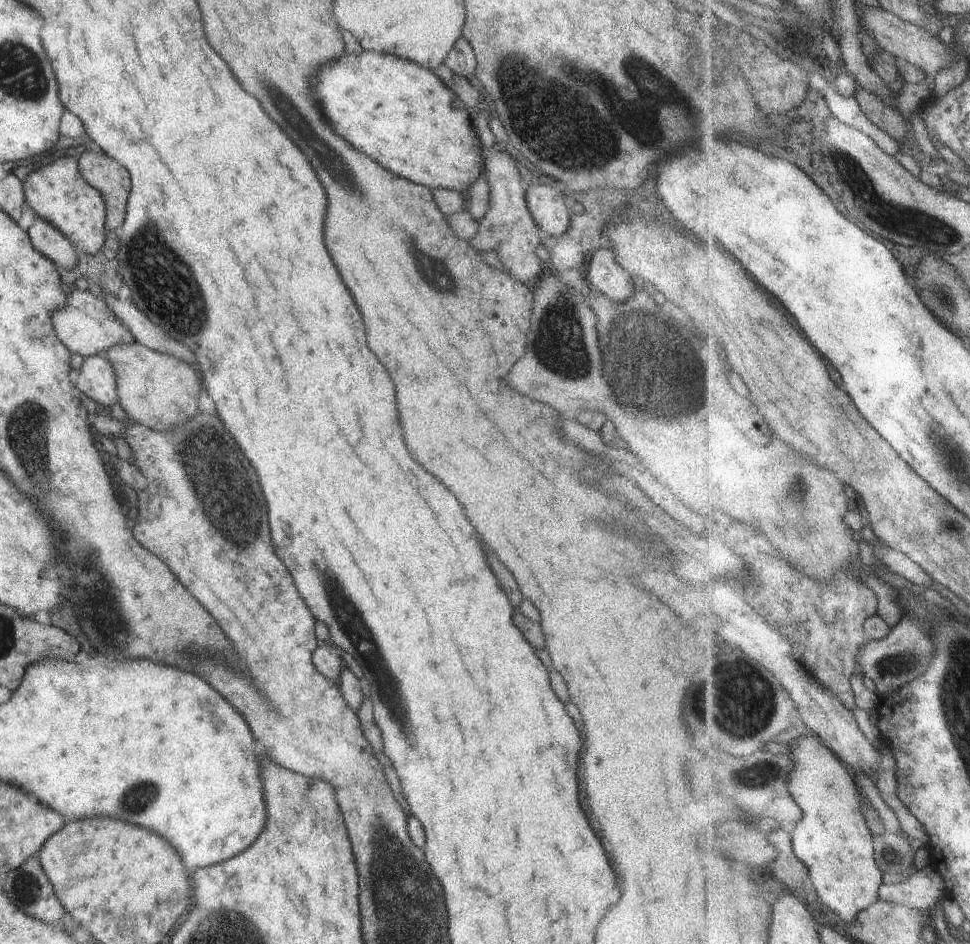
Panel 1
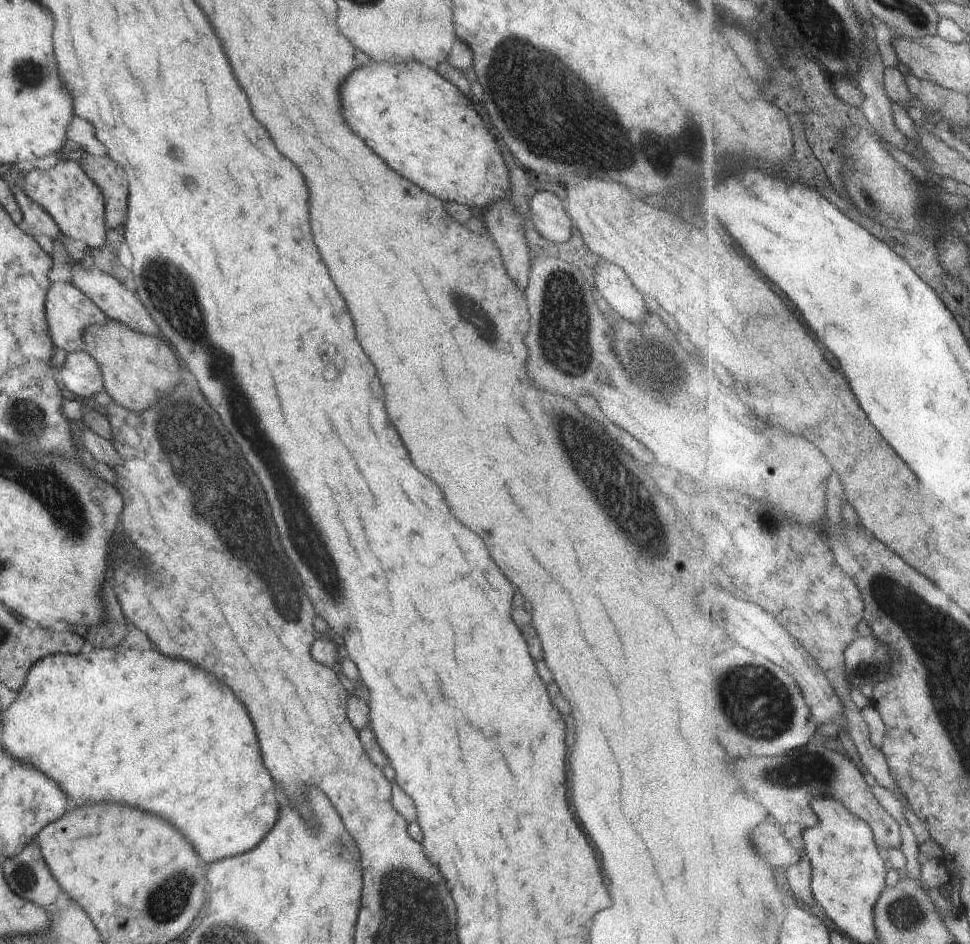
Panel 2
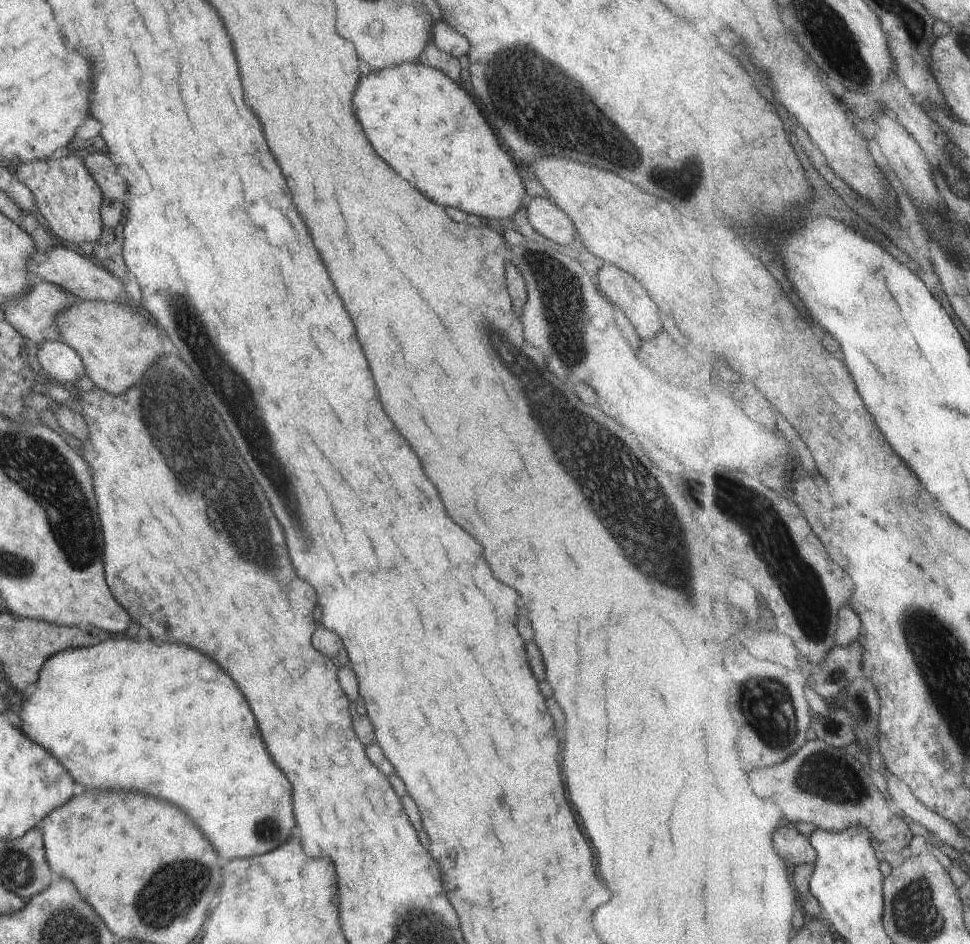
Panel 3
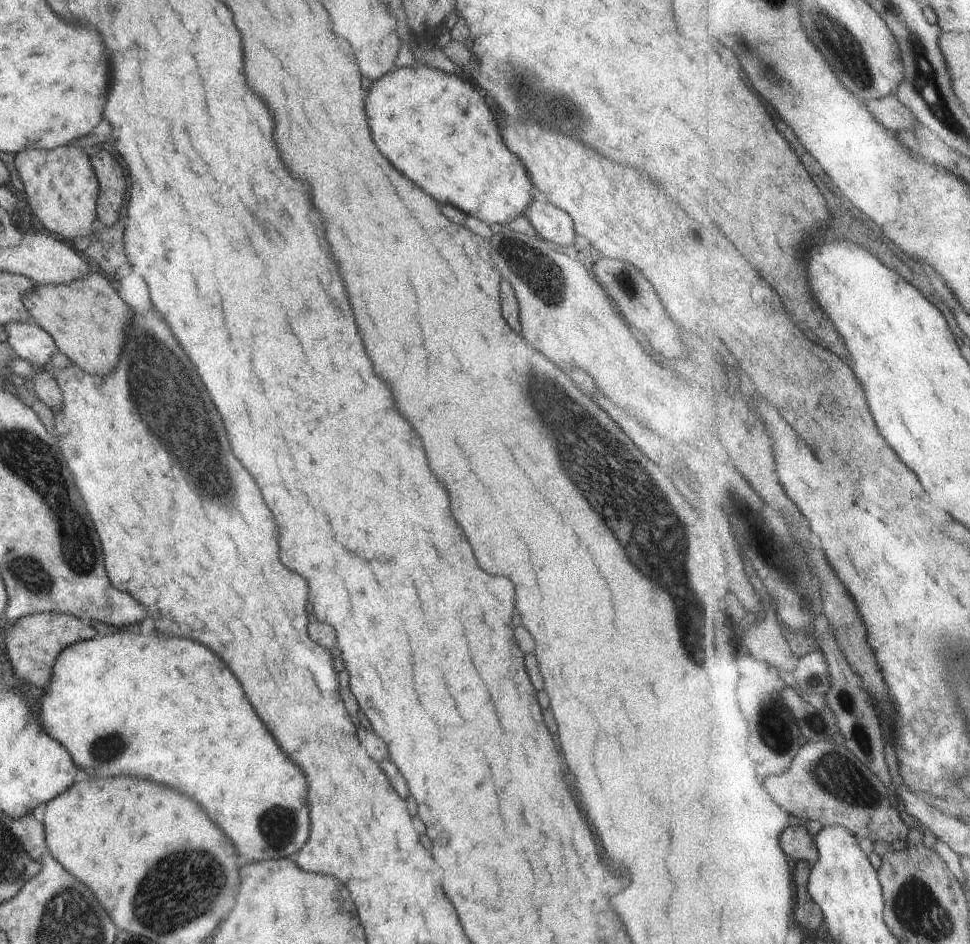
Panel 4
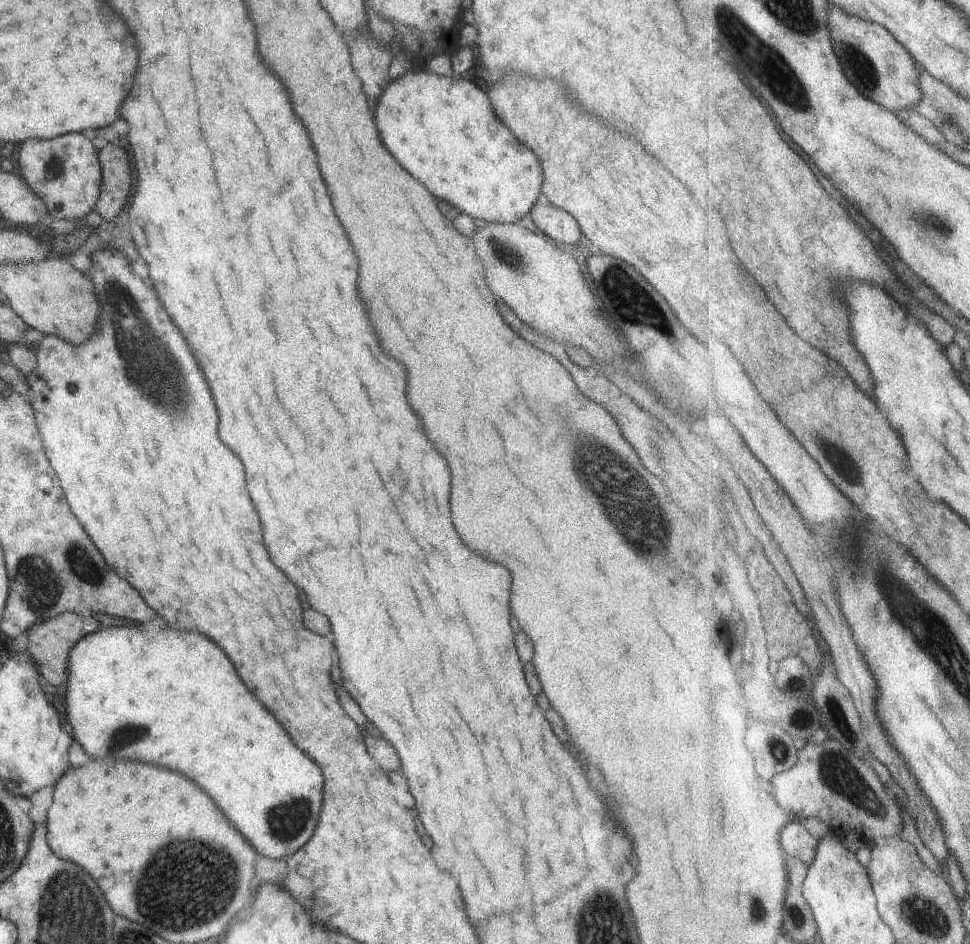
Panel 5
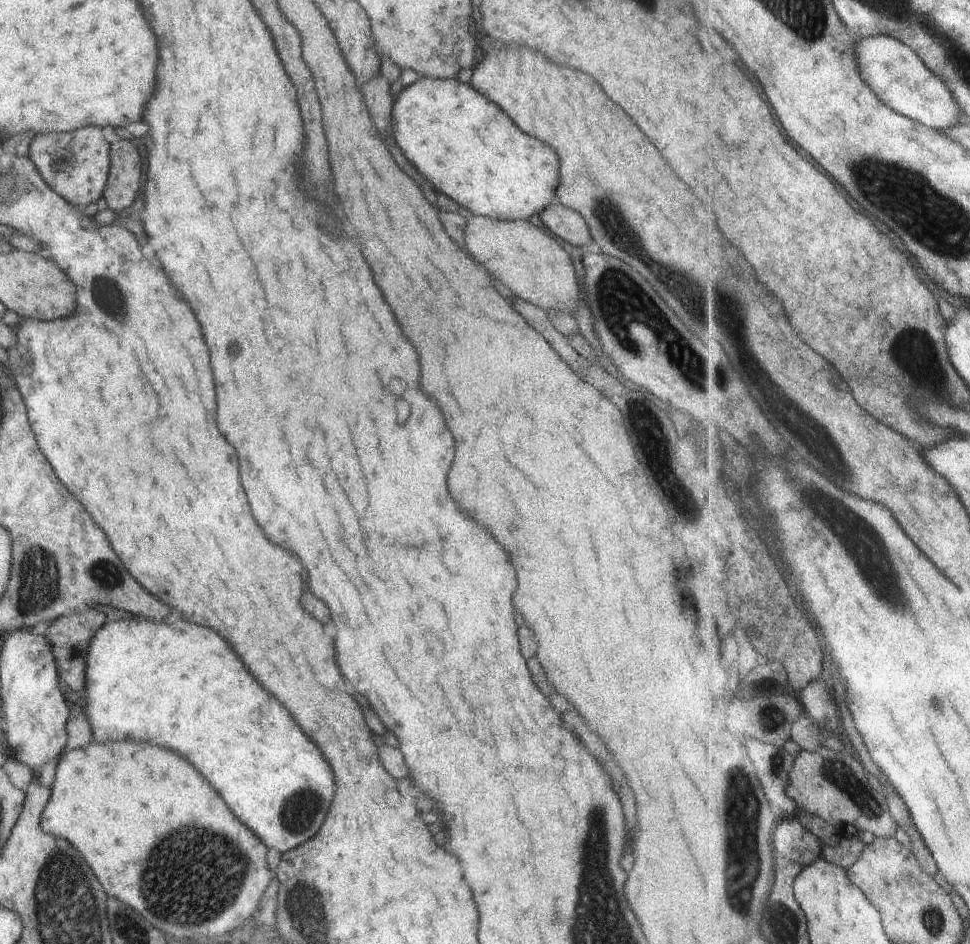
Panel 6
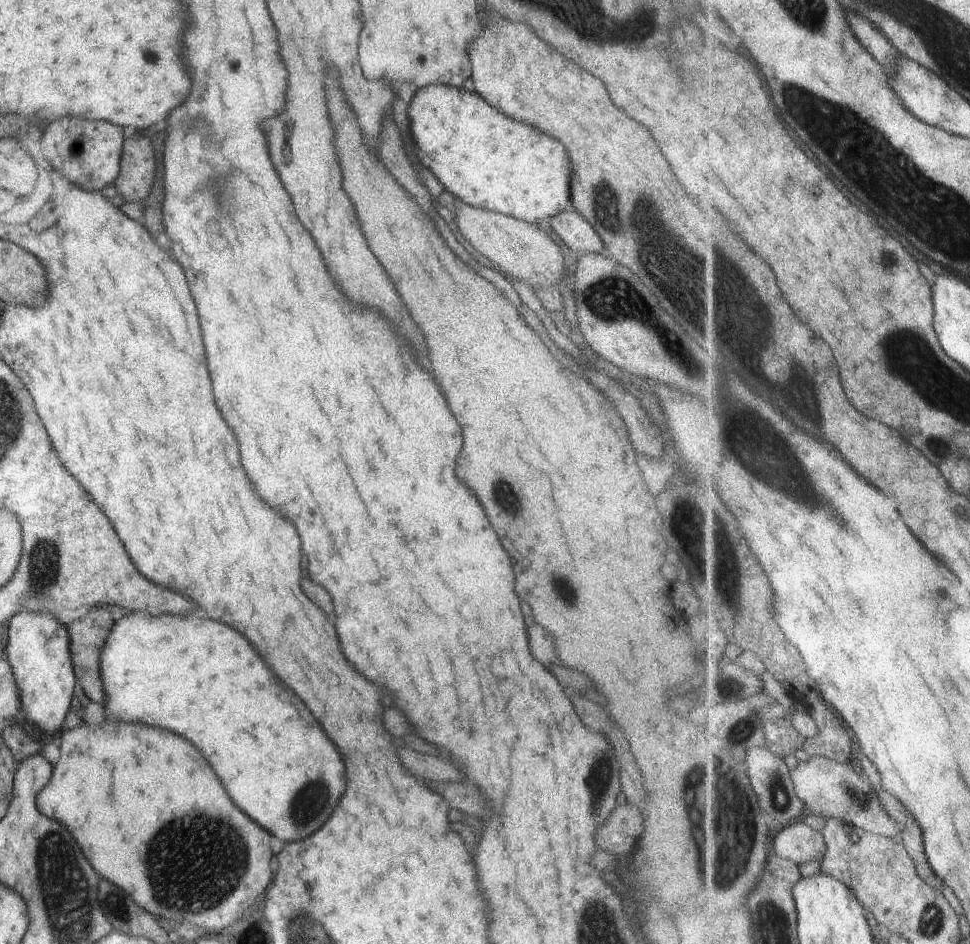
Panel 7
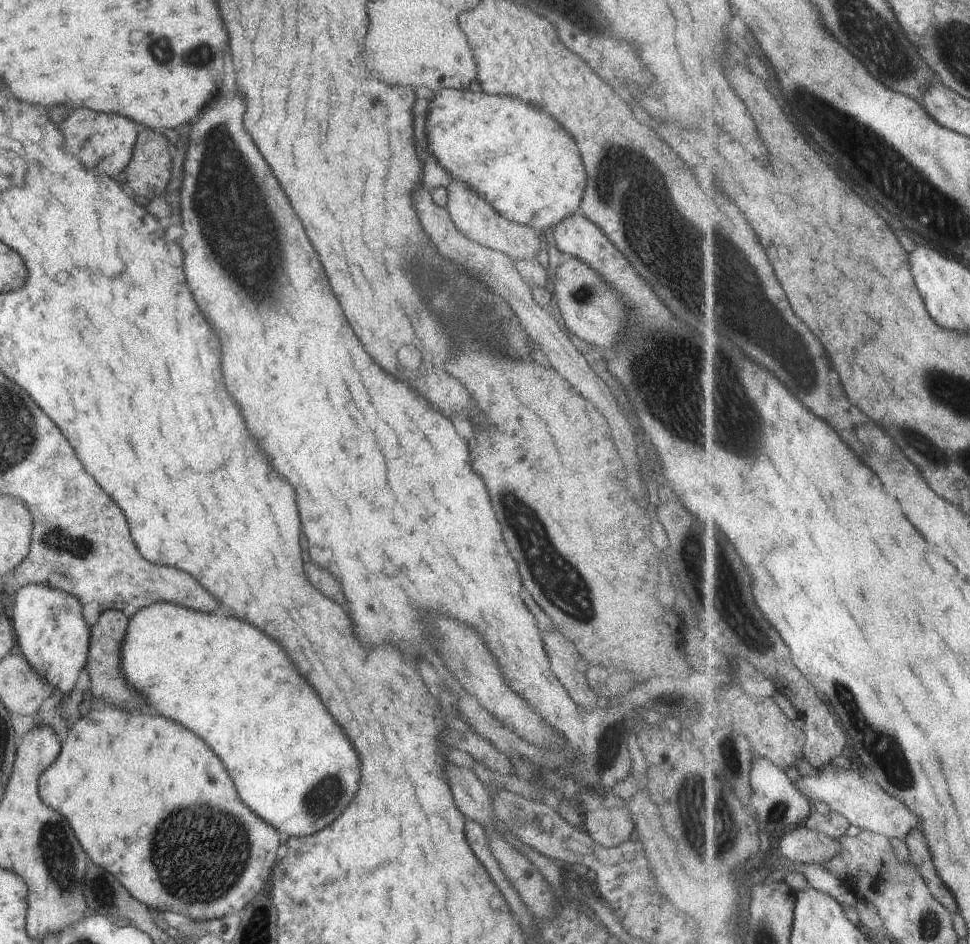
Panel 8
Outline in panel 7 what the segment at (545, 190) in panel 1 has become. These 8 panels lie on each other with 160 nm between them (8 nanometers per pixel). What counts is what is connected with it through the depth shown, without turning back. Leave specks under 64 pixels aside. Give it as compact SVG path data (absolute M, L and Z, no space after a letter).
M563 210L548 220L552 230L564 240L572 251L582 253L606 252L605 246L594 227L576 210Z

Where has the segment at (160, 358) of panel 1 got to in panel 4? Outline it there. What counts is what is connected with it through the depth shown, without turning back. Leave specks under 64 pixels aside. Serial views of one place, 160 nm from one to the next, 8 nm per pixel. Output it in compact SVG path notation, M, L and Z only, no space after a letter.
M96 272L86 274L84 278L78 278L74 282L64 284L37 284L24 294L22 298L31 321L54 340L59 352L65 354L78 368L82 368L86 374L94 377L96 374L110 374L114 366L118 364L118 356L122 352L122 346L126 342L126 326L130 326L132 312L130 308L116 294L116 290L110 282Z

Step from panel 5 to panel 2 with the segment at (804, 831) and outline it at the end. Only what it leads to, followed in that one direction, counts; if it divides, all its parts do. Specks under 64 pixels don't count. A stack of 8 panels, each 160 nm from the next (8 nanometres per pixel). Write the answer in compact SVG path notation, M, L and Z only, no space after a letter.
M766 822L766 826L758 826L758 834L754 834L754 842L758 846L758 852L770 862L772 866L788 868L798 864L801 859L800 850L796 850L786 836L782 834L778 824Z

